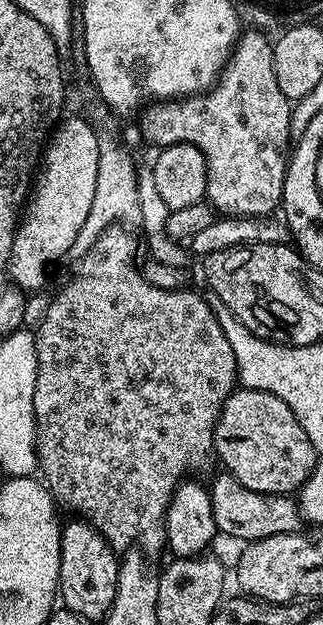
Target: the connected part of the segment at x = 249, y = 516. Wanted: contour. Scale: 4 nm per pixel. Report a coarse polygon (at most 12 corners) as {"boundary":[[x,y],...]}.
{"boundary":[[220,473],[211,508],[220,536],[256,543],[304,526],[291,495],[250,491]]}

